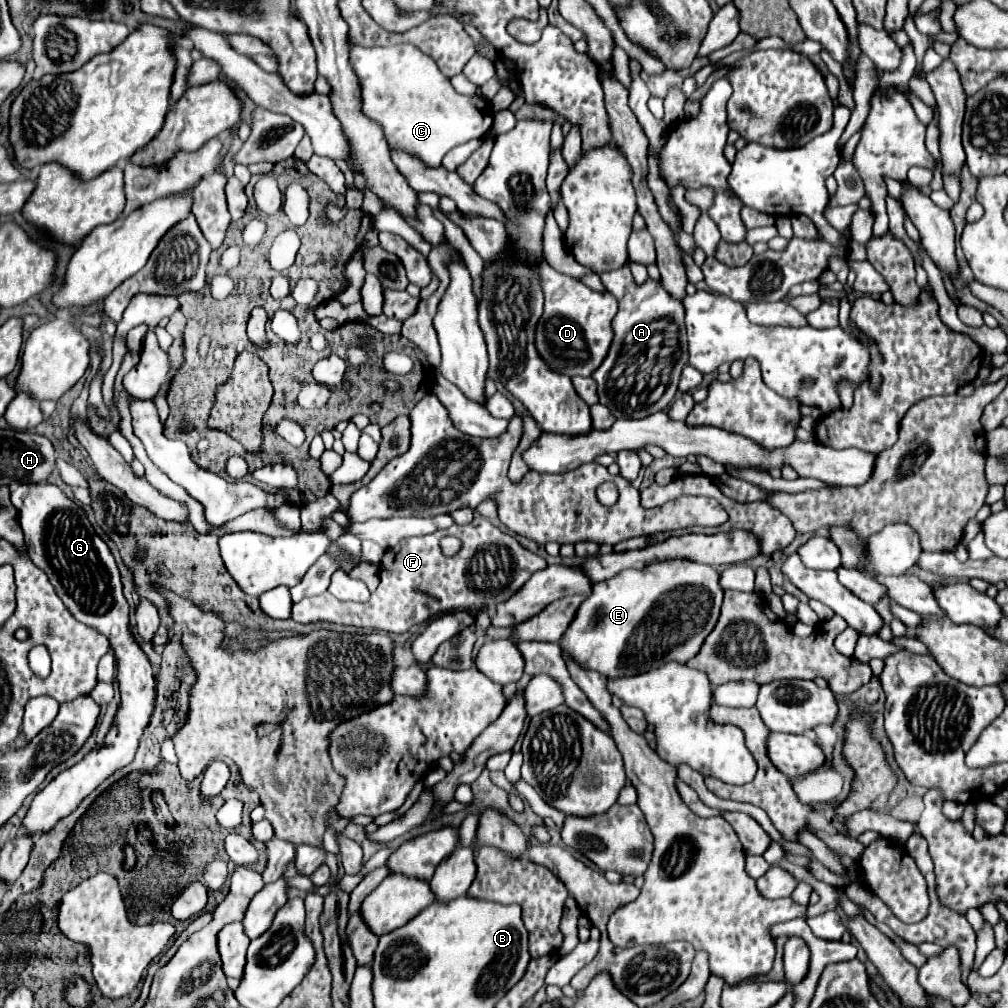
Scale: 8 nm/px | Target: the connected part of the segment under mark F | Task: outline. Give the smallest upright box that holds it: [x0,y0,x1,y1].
[291,515,547,633]

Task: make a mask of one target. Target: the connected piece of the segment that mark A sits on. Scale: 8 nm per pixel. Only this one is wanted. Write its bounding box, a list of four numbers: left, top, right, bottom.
[593,267,687,419]

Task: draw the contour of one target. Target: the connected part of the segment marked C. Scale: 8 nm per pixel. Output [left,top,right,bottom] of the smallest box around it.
[349,45,491,167]

